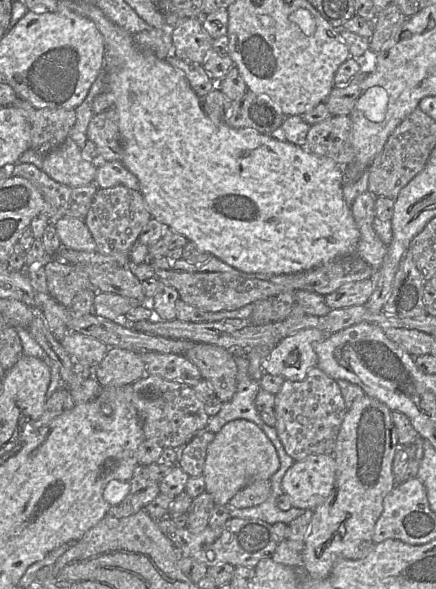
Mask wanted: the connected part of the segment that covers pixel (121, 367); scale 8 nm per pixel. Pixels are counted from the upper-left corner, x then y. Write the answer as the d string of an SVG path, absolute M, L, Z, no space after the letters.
M109 347L106 356L96 367L96 380L103 388L131 385L145 375L146 369L140 355L118 347Z

